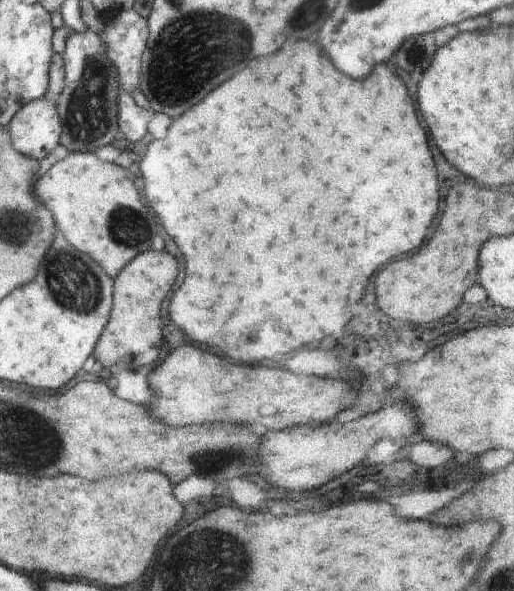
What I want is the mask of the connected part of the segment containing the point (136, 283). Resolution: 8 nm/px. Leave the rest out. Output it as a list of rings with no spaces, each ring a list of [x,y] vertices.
[[[145,251],[143,255],[139,255],[139,259],[135,259],[135,263],[131,263],[131,267],[127,267],[127,271],[123,271],[123,275],[115,277],[115,301],[114,309],[115,319],[111,315],[111,327],[105,326],[99,337],[99,347],[95,347],[95,357],[99,360],[105,371],[112,365],[119,365],[122,369],[131,369],[135,371],[143,365],[151,365],[155,363],[161,349],[161,303],[163,299],[169,295],[171,285],[175,283],[179,273],[177,261],[173,255],[165,253],[165,251]]]

